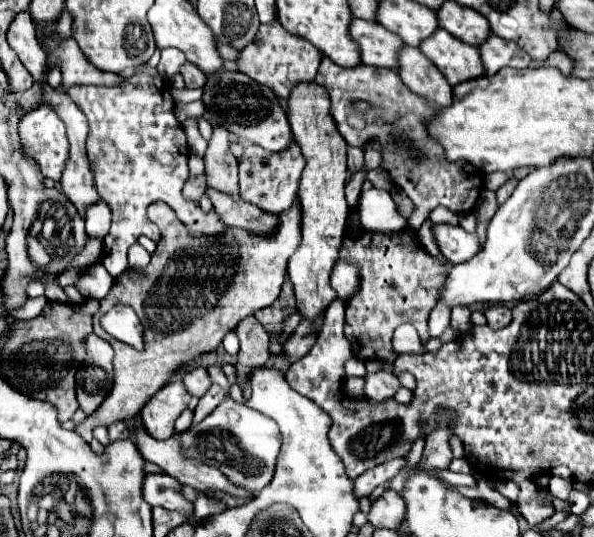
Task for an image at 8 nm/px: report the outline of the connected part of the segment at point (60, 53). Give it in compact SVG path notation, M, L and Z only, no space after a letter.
M57 32L51 34L49 40L49 48L51 48L51 58L49 58L49 66L59 64L61 72L63 72L63 80L61 86L55 88L57 92L67 92L67 88L71 88L73 84L99 84L99 86L121 86L123 82L127 82L127 78L119 76L119 74L109 74L109 72L101 72L97 70L93 64L89 64L85 60L85 56L81 54L77 42L73 42L73 38L69 40L59 40Z

